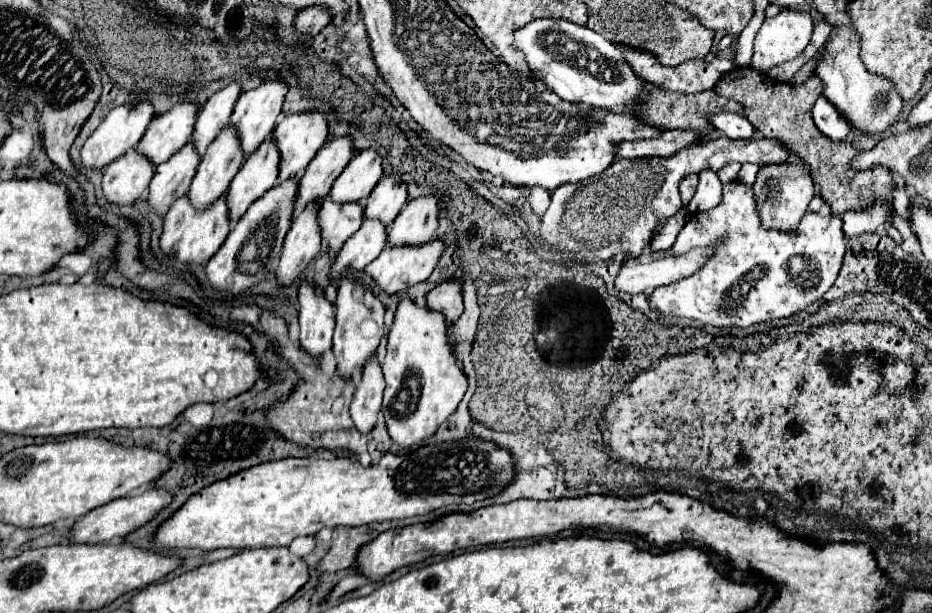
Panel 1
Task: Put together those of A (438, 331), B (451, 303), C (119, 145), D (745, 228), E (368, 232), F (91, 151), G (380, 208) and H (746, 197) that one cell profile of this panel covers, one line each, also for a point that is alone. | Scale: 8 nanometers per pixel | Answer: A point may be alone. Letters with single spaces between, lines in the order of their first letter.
A
B
C F
D H
E
G

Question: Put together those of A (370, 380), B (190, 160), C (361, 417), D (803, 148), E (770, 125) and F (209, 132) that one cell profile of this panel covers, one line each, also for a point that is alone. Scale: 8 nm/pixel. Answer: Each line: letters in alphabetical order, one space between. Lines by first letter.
A C
B
D E
F

